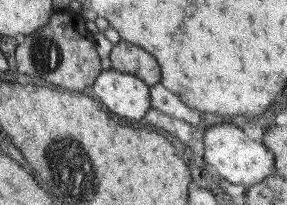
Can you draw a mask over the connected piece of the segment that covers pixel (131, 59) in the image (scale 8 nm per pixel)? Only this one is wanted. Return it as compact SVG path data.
M121 39L112 46L110 60L112 69L138 77L150 87L162 80L160 65L155 57L125 40Z

